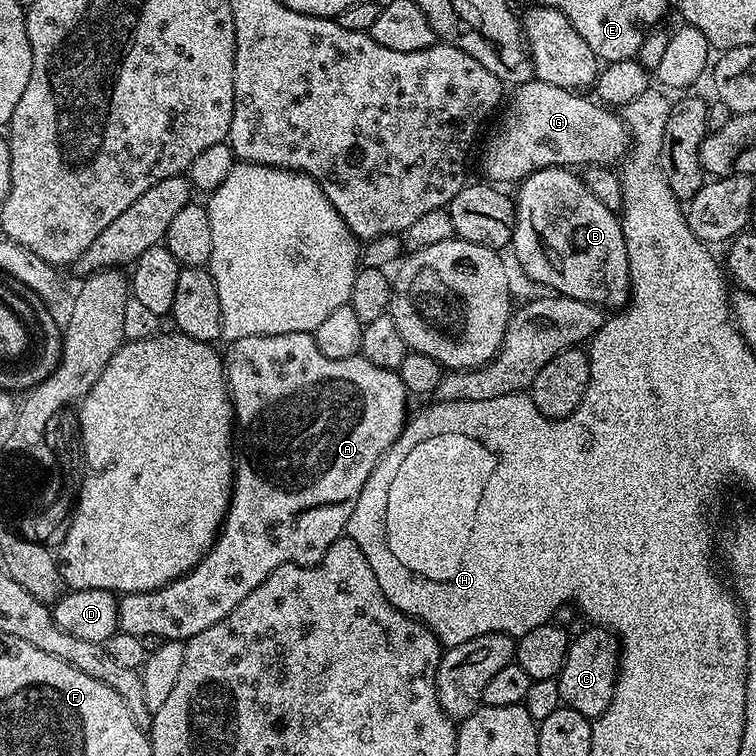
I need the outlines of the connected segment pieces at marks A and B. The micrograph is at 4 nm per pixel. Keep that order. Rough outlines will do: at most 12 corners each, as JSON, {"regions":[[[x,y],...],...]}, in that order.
{"regions":[[[313,333],[223,353],[212,549],[119,631],[188,641],[315,566],[404,433],[399,371]],[[571,167],[519,181],[511,251],[536,284],[620,310],[621,217]]]}

